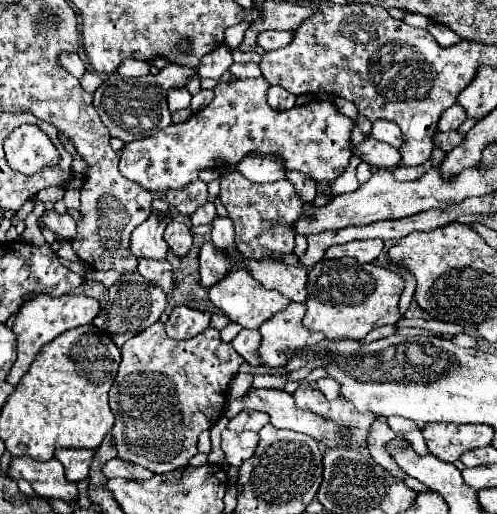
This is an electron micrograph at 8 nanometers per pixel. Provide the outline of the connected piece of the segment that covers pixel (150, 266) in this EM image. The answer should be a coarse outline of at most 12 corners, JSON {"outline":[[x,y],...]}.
{"outline":[[141,258],[137,272],[173,290],[171,264],[167,260]]}

